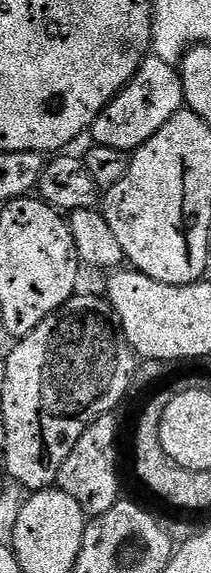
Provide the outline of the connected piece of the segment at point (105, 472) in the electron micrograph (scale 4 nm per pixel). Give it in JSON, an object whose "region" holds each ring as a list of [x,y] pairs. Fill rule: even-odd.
{"region":[[[115,415],[99,416],[78,438],[70,458],[62,462],[56,484],[59,491],[70,494],[78,506],[82,506],[85,517],[95,518],[106,514],[121,499],[120,472],[116,469],[116,419]]]}

